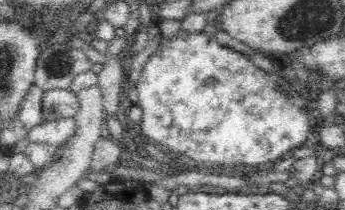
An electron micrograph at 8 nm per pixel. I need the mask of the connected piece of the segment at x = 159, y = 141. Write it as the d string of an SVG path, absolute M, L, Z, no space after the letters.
M179 32L171 40L163 40L159 50L149 58L141 70L137 84L139 106L143 110L139 126L155 146L171 156L185 156L195 160L203 170L229 170L237 164L259 166L265 162L279 162L295 148L305 146L307 134L315 130L315 116L305 112L301 102L291 100L279 86L275 74L255 66L245 54L235 48L217 44L215 38L199 32Z

